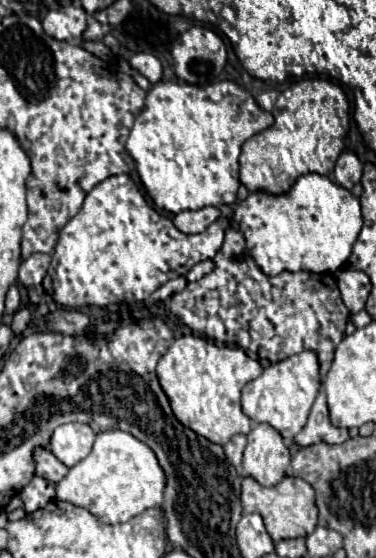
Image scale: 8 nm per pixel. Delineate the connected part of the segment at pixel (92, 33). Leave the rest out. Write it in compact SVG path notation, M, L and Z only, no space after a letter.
M92 16L88 18L88 28L84 32L84 40L102 40L108 34L108 26L100 24L98 20L94 20Z

